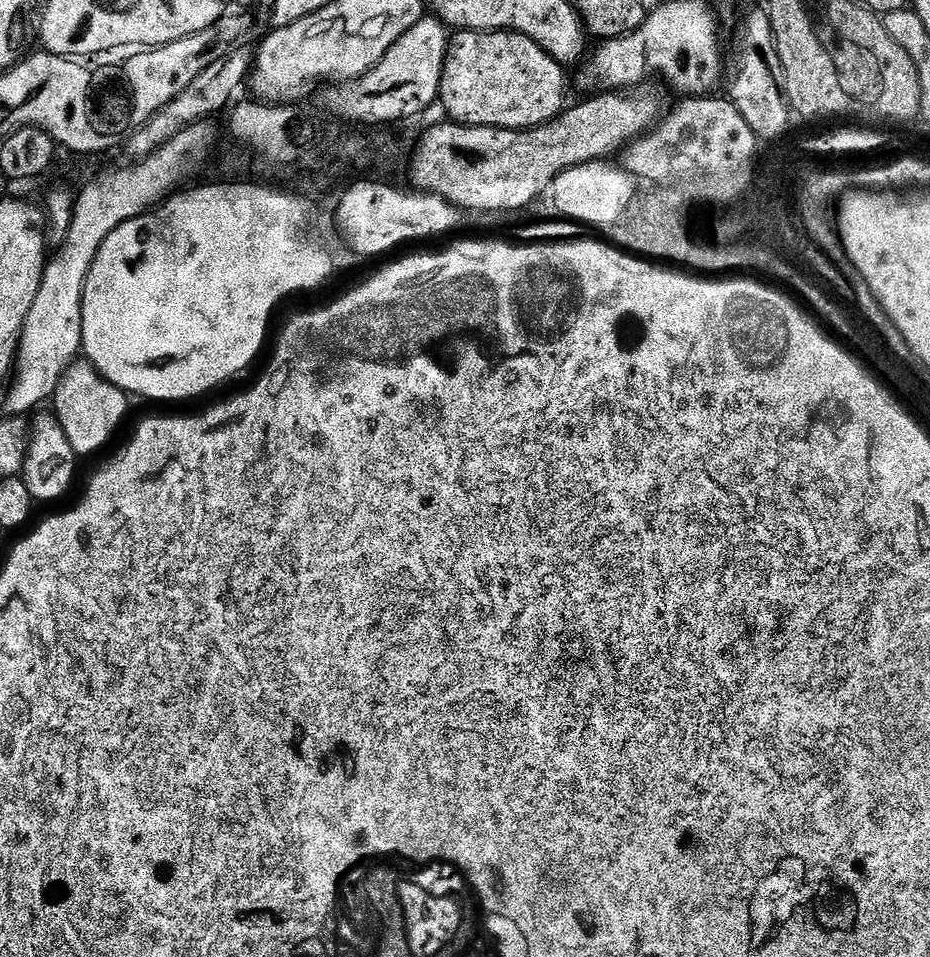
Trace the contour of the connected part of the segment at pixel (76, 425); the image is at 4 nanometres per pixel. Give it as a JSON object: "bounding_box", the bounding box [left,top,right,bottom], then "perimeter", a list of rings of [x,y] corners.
{"bounding_box":[50,362,129,457],"perimeter":[[[72,362],[60,375],[56,387],[50,396],[56,420],[62,426],[70,446],[76,451],[77,457],[92,456],[100,452],[112,440],[112,435],[120,428],[124,415],[128,412],[129,393],[109,380],[105,380],[91,364]]]}

